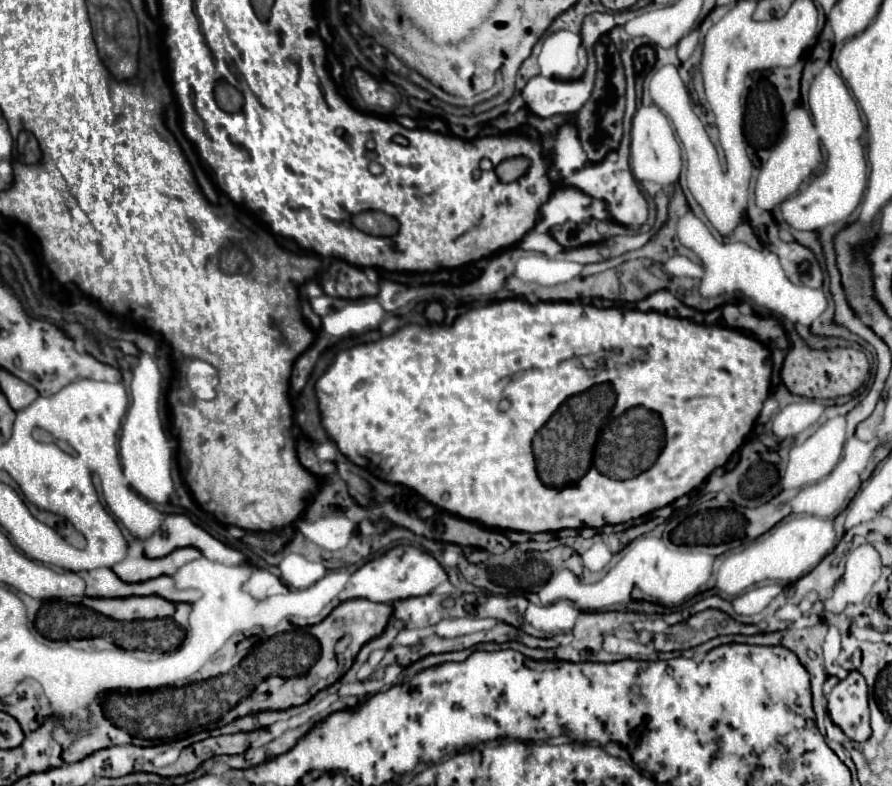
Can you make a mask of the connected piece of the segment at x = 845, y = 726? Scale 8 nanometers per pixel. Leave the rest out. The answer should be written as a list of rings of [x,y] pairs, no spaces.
[[[849,672],[827,698],[827,710],[831,720],[855,742],[871,738],[869,722],[869,690],[867,682],[859,672]]]

